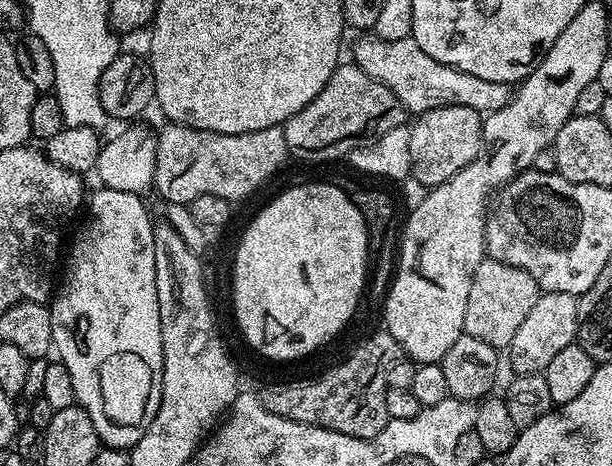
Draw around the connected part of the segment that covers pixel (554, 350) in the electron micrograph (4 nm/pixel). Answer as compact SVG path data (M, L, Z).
M543 291L537 297L537 305L525 316L525 321L517 329L513 341L505 348L505 359L511 362L515 375L542 375L543 371L565 349L565 345L577 339L578 298L560 291Z

